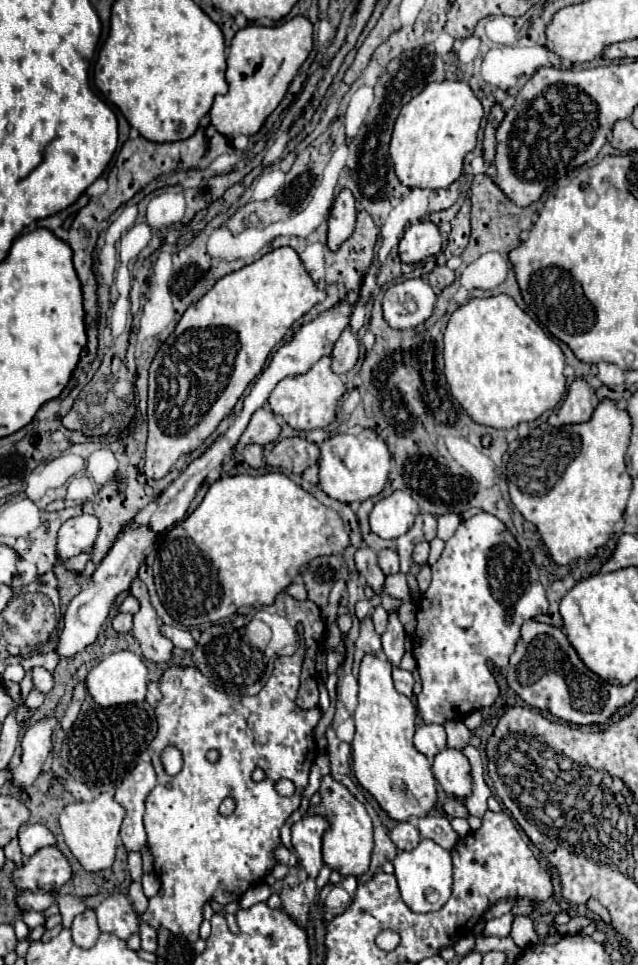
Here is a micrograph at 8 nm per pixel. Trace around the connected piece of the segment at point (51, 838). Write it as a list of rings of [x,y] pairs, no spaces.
[[[33,823],[33,825],[25,825],[19,831],[19,845],[23,855],[29,859],[31,855],[35,855],[39,849],[49,847],[49,845],[57,845],[57,837],[43,825],[43,823]]]

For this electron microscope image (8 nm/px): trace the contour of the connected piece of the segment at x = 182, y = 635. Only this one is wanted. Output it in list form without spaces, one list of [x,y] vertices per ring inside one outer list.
[[[163,623],[159,625],[159,629],[161,629],[161,633],[163,633],[167,639],[173,641],[175,647],[185,649],[185,651],[189,651],[189,649],[195,647],[195,641],[191,639],[189,631],[185,631],[185,629],[177,629],[177,627],[171,627],[171,625],[163,625]]]

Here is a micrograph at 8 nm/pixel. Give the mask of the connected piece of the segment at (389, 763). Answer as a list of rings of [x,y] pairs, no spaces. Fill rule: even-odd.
[[[365,655],[359,671],[359,705],[353,713],[355,739],[351,743],[353,773],[363,789],[367,789],[379,807],[397,823],[427,817],[437,805],[437,781],[431,771],[431,761],[413,745],[417,709],[405,695],[397,693],[391,681],[391,665],[381,655]]]

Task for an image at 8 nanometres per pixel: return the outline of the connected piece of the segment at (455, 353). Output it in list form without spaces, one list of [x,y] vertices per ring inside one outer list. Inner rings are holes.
[[[501,293],[495,297],[475,297],[453,311],[447,329],[445,329],[445,377],[451,389],[451,395],[459,405],[471,415],[475,423],[511,429],[521,421],[535,421],[545,411],[555,409],[555,405],[565,395],[565,355],[559,347],[559,341],[551,337],[543,326],[529,317],[513,297]]]

